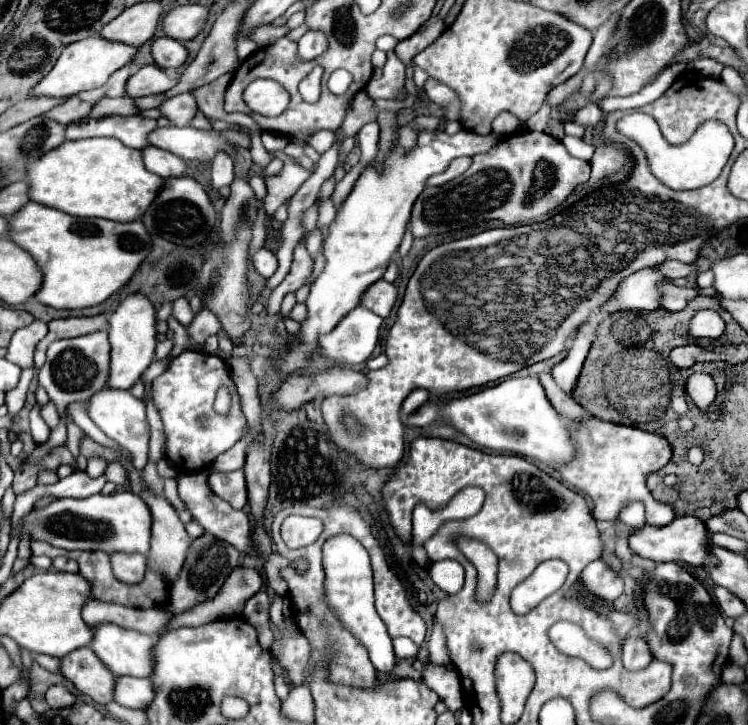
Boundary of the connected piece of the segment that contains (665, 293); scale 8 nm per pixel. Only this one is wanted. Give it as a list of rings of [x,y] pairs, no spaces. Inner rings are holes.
[[[663,282],[659,290],[661,290],[661,308],[685,308],[685,304],[693,296],[697,296],[695,288],[675,286],[673,282]]]

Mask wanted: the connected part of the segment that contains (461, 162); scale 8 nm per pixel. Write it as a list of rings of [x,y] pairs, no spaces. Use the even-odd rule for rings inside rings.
[[[455,158],[455,160],[447,166],[445,172],[431,176],[431,178],[427,180],[427,186],[441,186],[441,184],[447,184],[447,182],[451,182],[453,178],[461,176],[469,166],[471,166],[471,158]]]

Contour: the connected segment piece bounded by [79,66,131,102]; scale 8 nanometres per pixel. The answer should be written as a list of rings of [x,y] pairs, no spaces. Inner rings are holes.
[[[123,66],[121,70],[117,70],[115,74],[111,74],[111,78],[107,80],[107,84],[103,84],[97,90],[83,92],[79,96],[83,100],[89,100],[89,102],[97,102],[101,98],[119,98],[119,96],[125,96],[125,82],[127,82],[129,76],[131,76],[131,66]]]

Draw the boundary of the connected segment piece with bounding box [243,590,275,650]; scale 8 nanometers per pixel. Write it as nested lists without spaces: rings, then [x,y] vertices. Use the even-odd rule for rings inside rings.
[[[259,590],[253,598],[249,598],[249,602],[243,608],[243,618],[257,630],[259,644],[265,650],[269,650],[275,640],[275,632],[269,622],[269,606],[271,606],[269,594],[265,590]]]

